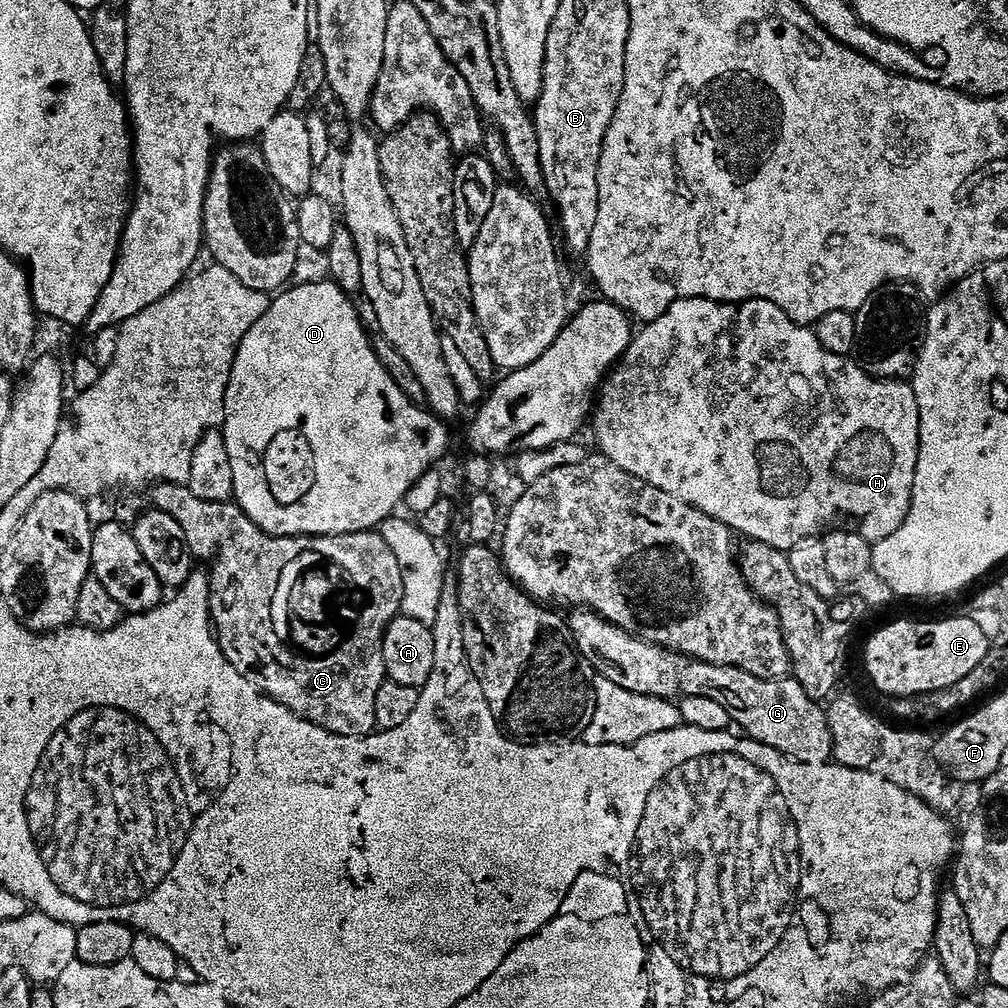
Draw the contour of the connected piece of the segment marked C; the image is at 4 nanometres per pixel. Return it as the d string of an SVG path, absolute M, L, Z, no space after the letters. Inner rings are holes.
M157 483L151 492L152 500L156 503L153 505L159 511L170 514L170 518L174 518L178 526L182 526L184 541L188 543L188 550L193 557L197 561L212 560L208 585L208 610L211 623L214 625L214 635L224 652L224 657L236 668L247 670L249 673L264 672L263 691L276 698L286 698L288 708L304 720L314 722L320 728L325 728L327 732L333 732L335 736L373 735L376 728L374 698L380 685L386 680L386 673L380 659L380 642L384 629L400 612L400 568L396 565L395 554L390 550L390 546L386 546L379 531L355 532L345 536L270 536L260 529L235 502L223 504L194 498L190 489L182 484Z

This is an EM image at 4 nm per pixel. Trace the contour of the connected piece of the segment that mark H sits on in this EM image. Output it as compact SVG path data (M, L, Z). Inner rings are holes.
M690 298L689 300L675 300L668 307L666 314L662 314L656 320L649 320L643 325L644 328L633 335L628 349L624 351L624 357L619 364L613 367L608 373L602 387L598 392L598 403L594 408L594 420L596 416L596 440L600 443L599 451L613 460L622 470L626 470L631 476L637 476L640 480L646 481L650 486L702 510L706 515L713 516L718 522L722 522L726 527L731 528L733 533L740 532L749 541L760 540L764 544L769 544L781 550L787 550L795 546L799 540L804 540L808 536L820 536L829 530L851 530L857 532L862 538L869 542L885 540L894 534L906 522L906 514L910 514L912 505L912 495L914 494L914 474L918 466L918 454L920 453L920 411L918 410L918 398L914 394L911 383L904 380L875 380L870 374L866 374L855 359L830 354L818 342L815 331L811 327L803 324L795 324L784 311L774 302L769 300L742 300L738 304L719 304L716 300L699 300Z

